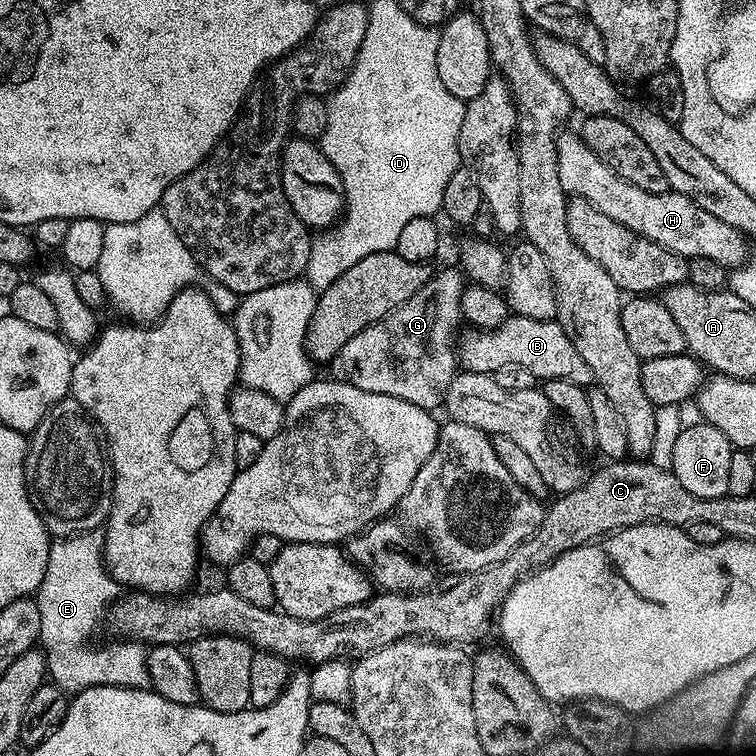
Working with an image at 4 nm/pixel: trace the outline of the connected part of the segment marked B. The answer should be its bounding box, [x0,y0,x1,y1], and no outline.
[458,315,593,386]

